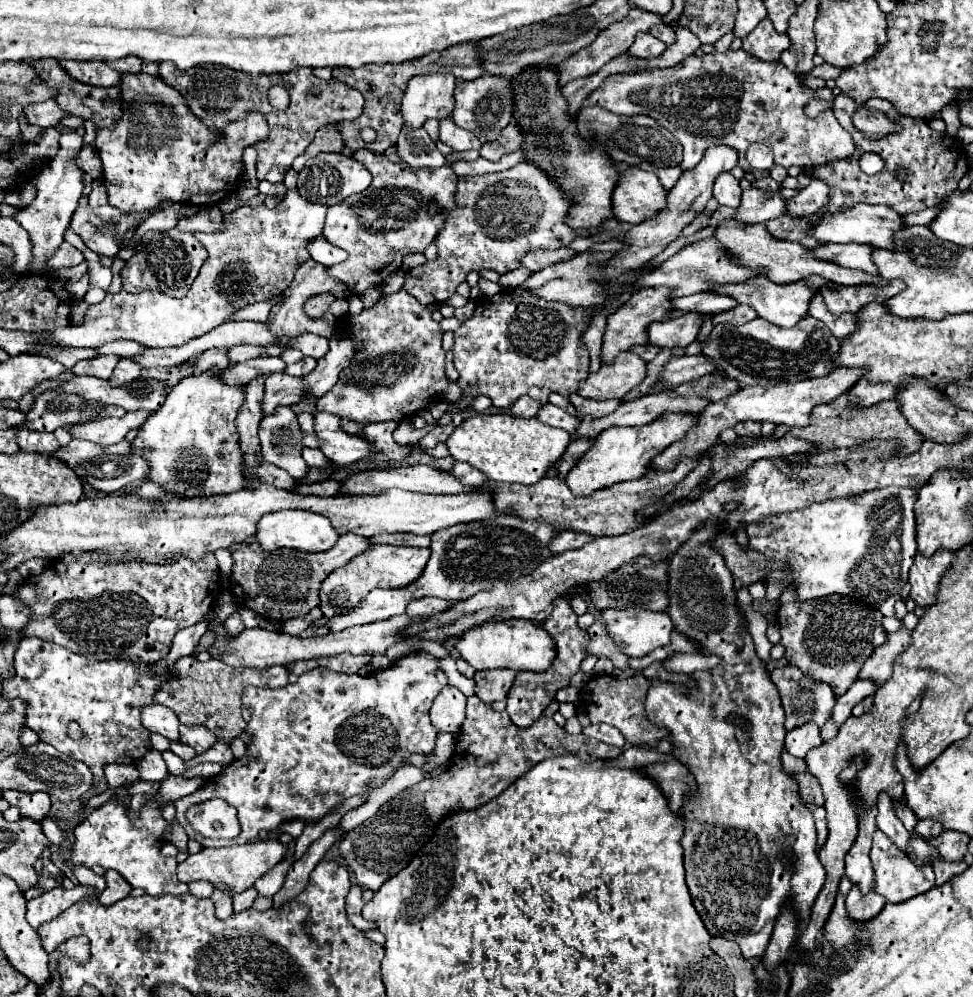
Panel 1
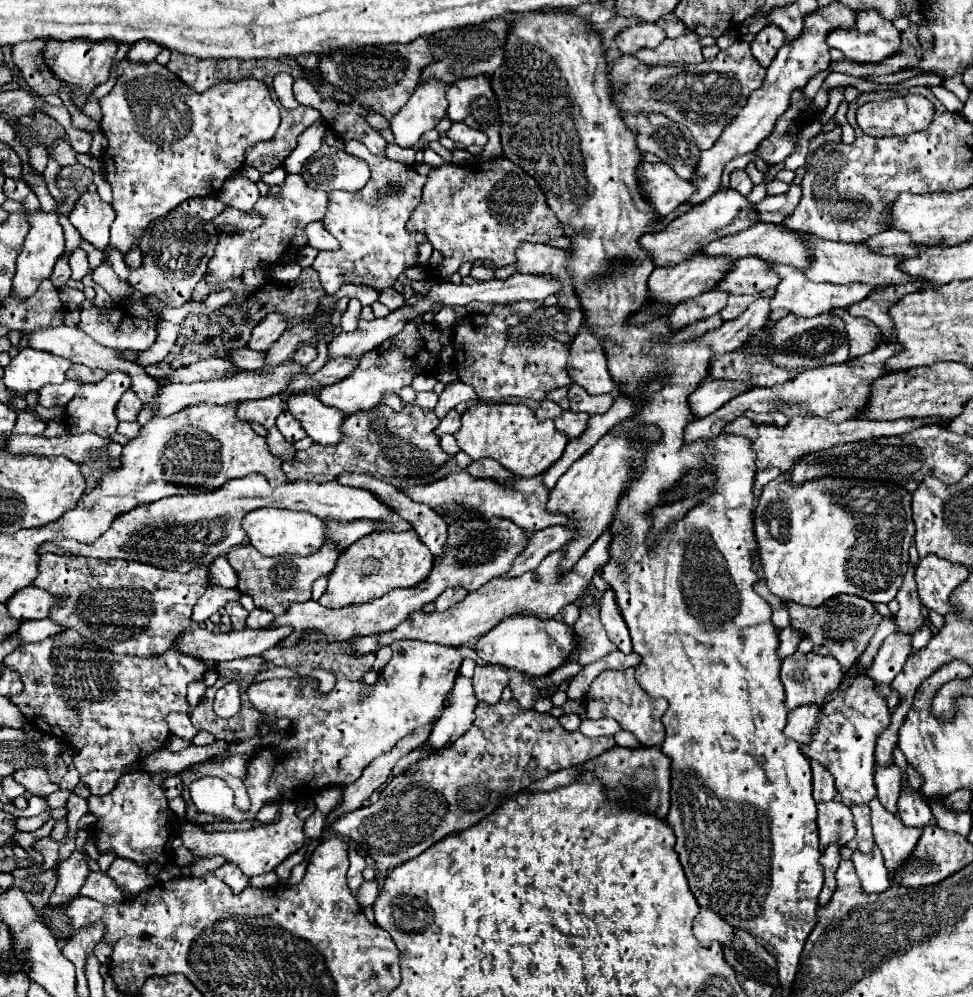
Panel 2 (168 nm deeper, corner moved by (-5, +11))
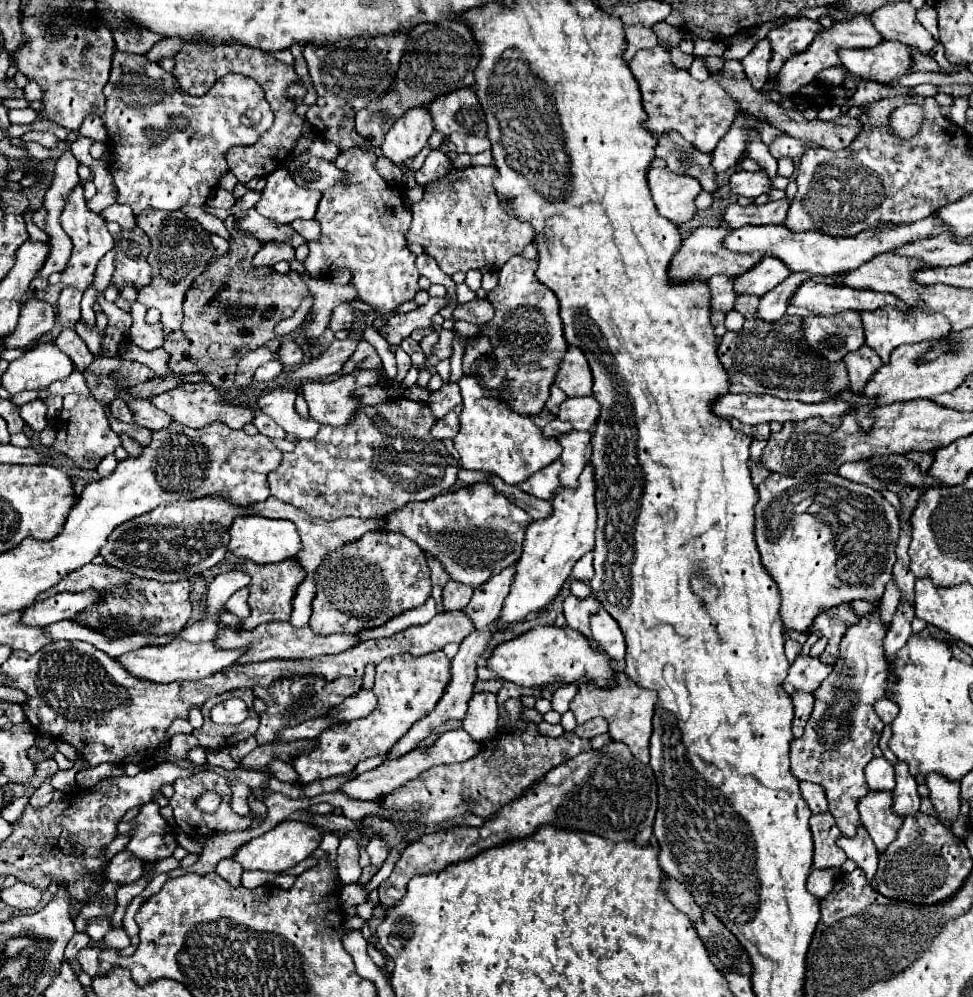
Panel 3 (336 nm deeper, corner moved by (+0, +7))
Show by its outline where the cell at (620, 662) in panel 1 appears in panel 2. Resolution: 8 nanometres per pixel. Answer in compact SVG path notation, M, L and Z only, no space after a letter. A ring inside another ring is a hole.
M588 606L580 610L580 618L574 624L574 632L580 640L576 654L582 664L596 662L616 650L616 644L608 640L608 634L600 622L598 606Z

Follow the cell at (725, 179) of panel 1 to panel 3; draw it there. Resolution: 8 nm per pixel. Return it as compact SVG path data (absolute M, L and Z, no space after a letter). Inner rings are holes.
M763 168L757 172L739 170L731 176L731 192L733 194L757 198L761 194L769 194L769 190L771 190L771 178Z

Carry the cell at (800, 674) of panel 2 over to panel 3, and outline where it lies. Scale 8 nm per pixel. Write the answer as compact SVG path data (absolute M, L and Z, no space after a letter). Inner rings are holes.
M797 656L789 668L787 678L783 680L783 690L787 694L793 694L795 690L815 692L819 688L819 684L831 674L831 670L833 668L819 662L819 658Z

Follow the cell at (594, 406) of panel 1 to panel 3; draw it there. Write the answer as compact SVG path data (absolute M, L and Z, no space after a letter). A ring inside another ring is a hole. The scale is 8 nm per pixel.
M583 396L583 398L567 398L559 406L559 420L567 420L573 424L575 430L583 432L593 432L595 422L599 416L599 402L595 402L593 396Z

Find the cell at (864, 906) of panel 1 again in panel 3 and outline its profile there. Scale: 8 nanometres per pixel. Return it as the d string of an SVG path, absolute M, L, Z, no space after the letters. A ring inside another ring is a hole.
M861 824L857 828L855 836L849 838L849 836L841 834L837 838L837 846L847 854L847 858L857 862L857 866L867 874L867 880L873 880L875 870L877 870L877 848Z

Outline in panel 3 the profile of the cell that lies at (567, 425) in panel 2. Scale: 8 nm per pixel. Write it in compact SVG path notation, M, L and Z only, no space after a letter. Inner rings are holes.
M573 430L571 434L563 434L563 438L559 438L559 444L563 446L563 470L559 472L559 482L569 490L577 490L577 478L583 472L585 464L591 460L589 436L591 434L587 432Z

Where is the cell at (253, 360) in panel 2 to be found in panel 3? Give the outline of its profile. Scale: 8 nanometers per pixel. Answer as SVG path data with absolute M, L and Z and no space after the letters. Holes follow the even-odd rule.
M271 360L271 362L265 362L257 372L255 372L255 382L269 382L269 380L275 380L283 370L283 364L279 360Z

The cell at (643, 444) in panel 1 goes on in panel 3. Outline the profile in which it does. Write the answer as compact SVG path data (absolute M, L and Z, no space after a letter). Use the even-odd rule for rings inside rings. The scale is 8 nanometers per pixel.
M591 464L579 476L579 490L563 488L553 500L553 512L545 520L535 520L527 526L523 554L515 564L515 576L511 592L503 602L499 616L499 630L511 628L515 622L523 622L527 614L549 610L555 596L565 586L575 562L593 550L595 546L595 480L591 478Z

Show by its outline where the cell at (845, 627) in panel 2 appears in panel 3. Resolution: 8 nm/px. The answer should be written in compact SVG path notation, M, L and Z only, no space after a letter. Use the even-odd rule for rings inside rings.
M839 604L833 606L829 610L823 610L815 616L813 628L817 628L827 640L827 648L825 652L819 656L819 660L823 664L835 664L839 658L839 642L843 638L843 632L847 630L847 626L857 622L857 614L851 610L849 604Z

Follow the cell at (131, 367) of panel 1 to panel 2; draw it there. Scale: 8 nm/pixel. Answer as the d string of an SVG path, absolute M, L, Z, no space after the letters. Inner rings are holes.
M114 370L110 374L106 374L104 380L100 382L90 382L84 384L76 396L68 402L66 406L66 422L70 426L72 434L80 434L80 432L94 432L100 436L110 436L112 432L116 432L118 426L118 418L114 414L114 406L120 400L120 396L130 388L130 374L122 372L122 370Z

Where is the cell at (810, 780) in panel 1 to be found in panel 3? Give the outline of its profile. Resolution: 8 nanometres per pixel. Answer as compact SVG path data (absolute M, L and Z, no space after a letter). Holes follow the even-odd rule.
M801 782L801 794L807 800L813 814L827 812L827 798L825 798L821 786L815 786L811 782Z

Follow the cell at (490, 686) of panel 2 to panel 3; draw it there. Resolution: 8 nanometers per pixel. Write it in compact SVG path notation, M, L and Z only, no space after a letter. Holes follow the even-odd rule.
M473 694L469 710L463 720L463 730L475 740L483 742L497 734L497 696L495 694Z

